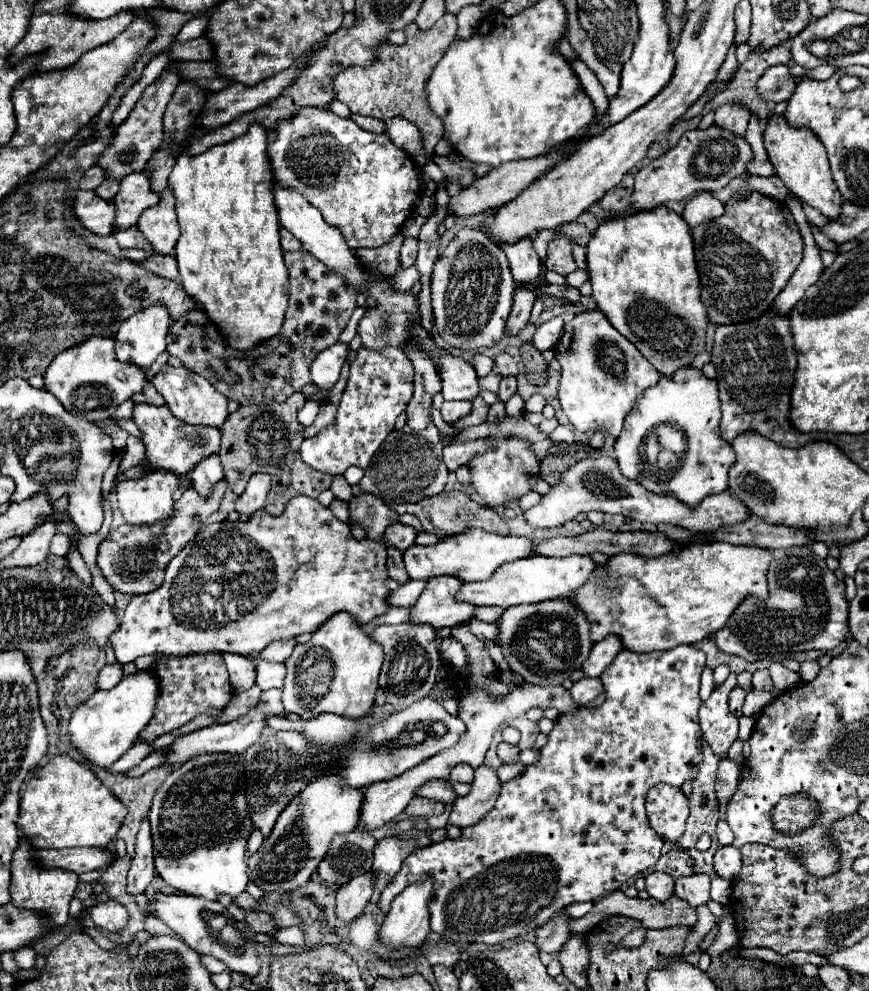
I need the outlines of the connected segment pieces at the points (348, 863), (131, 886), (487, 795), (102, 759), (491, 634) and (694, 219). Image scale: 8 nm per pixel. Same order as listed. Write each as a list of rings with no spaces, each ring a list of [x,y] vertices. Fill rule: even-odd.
[[[352,830],[344,836],[334,836],[326,856],[316,872],[328,884],[344,884],[346,880],[370,872],[376,840],[366,830]]]
[[[142,818],[140,830],[136,834],[136,854],[132,858],[132,866],[128,872],[126,892],[132,896],[142,894],[152,878],[154,878],[154,850],[152,850],[150,822],[148,818]]]
[[[480,766],[476,770],[472,790],[466,796],[460,796],[452,804],[450,822],[458,828],[466,828],[470,824],[476,824],[478,818],[482,818],[484,814],[488,814],[494,808],[500,788],[502,788],[502,782],[498,778],[496,768]]]
[[[142,670],[124,678],[118,686],[106,692],[94,692],[80,704],[68,726],[70,744],[94,766],[106,768],[116,762],[138,738],[138,732],[150,722],[154,714],[154,700],[158,698],[158,684],[150,672]]]
[[[470,620],[470,632],[478,638],[478,640],[482,640],[482,642],[492,642],[492,644],[498,644],[498,640],[496,640],[496,636],[498,636],[498,624],[486,624],[486,622],[480,622],[480,620]]]
[[[702,192],[686,202],[682,218],[690,226],[698,226],[698,224],[710,222],[712,218],[718,218],[722,214],[724,214],[724,204],[716,196],[712,196],[710,192]]]

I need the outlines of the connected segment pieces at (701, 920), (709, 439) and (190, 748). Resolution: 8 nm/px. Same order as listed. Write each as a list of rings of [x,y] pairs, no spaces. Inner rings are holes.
[[[698,906],[696,912],[698,912],[698,922],[694,924],[694,928],[692,928],[692,932],[690,932],[688,940],[686,940],[686,948],[684,948],[684,956],[682,956],[682,958],[686,958],[686,960],[688,960],[688,956],[690,956],[692,952],[698,950],[698,944],[702,942],[702,938],[704,938],[704,936],[714,928],[714,924],[716,924],[716,918],[714,918],[712,912],[708,910],[708,906]]]
[[[688,366],[688,368],[680,368],[678,372],[674,372],[672,376],[662,376],[660,382],[654,386],[654,388],[648,388],[646,392],[642,392],[634,404],[634,408],[626,414],[626,420],[624,420],[624,428],[620,432],[620,436],[616,438],[616,460],[620,464],[620,472],[626,476],[626,478],[632,478],[636,480],[638,484],[642,484],[644,488],[648,488],[650,492],[654,494],[660,494],[660,496],[674,496],[676,500],[684,502],[686,506],[690,508],[696,508],[706,496],[710,494],[720,494],[724,490],[728,490],[728,470],[730,466],[734,466],[736,462],[736,456],[734,456],[734,450],[730,444],[726,444],[720,436],[720,421],[721,421],[721,408],[719,400],[718,386],[714,384],[714,380],[702,376],[700,370]],[[658,424],[678,424],[678,428],[682,428],[682,432],[686,432],[686,464],[672,464],[672,466],[666,466],[666,468],[658,468],[658,472],[662,470],[662,474],[668,474],[670,472],[670,480],[660,480],[660,482],[652,482],[650,480],[650,464],[648,462],[648,456],[644,452],[646,448],[646,440],[648,440],[648,434],[654,432],[654,428]]]
[[[264,692],[260,704],[250,710],[246,716],[238,718],[238,720],[232,720],[228,724],[212,724],[212,726],[206,726],[206,728],[200,728],[196,732],[190,732],[190,734],[184,734],[180,738],[176,738],[170,746],[168,746],[168,752],[166,752],[166,760],[164,764],[170,764],[170,766],[176,766],[176,764],[184,764],[186,760],[194,758],[194,756],[200,756],[200,754],[216,754],[216,752],[228,752],[228,754],[244,754],[260,736],[260,730],[266,726],[266,720],[264,716],[266,714],[282,714],[282,702],[280,698],[276,696],[276,692]]]

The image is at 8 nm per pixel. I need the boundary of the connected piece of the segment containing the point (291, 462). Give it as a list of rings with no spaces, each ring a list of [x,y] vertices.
[[[294,394],[282,404],[274,406],[274,426],[270,428],[270,406],[268,404],[250,404],[240,406],[234,414],[228,416],[224,428],[222,428],[222,444],[220,444],[220,462],[224,466],[224,480],[228,482],[230,490],[234,494],[242,494],[250,476],[256,472],[266,472],[272,476],[274,484],[268,494],[268,502],[264,510],[270,516],[280,516],[286,508],[286,504],[294,496],[308,496],[318,498],[320,492],[328,490],[332,484],[330,474],[322,474],[314,468],[308,468],[308,464],[300,458],[300,444],[304,440],[300,422],[296,420],[296,412],[304,406],[304,396]]]

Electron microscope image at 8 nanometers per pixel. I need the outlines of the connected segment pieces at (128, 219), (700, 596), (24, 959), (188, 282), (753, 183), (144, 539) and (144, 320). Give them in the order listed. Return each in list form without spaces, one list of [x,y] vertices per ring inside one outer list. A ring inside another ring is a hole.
[[[134,172],[126,176],[126,180],[120,182],[120,190],[114,196],[116,206],[116,218],[114,218],[114,232],[126,230],[136,226],[140,214],[158,204],[158,194],[150,190],[150,180],[144,176],[144,172]]]
[[[698,542],[698,544],[690,544],[690,546],[682,548],[680,552],[668,552],[668,554],[662,554],[658,558],[646,558],[646,556],[638,556],[638,554],[632,554],[632,552],[620,552],[616,556],[608,556],[606,564],[598,564],[596,574],[592,574],[590,580],[582,588],[574,590],[568,598],[578,606],[578,610],[584,612],[586,620],[590,622],[590,640],[592,640],[592,644],[596,644],[598,640],[614,634],[614,636],[620,638],[620,642],[622,642],[622,646],[626,650],[632,650],[636,654],[646,654],[646,652],[652,652],[652,650],[672,650],[678,644],[696,644],[696,642],[704,640],[706,636],[712,636],[718,630],[722,630],[726,626],[726,620],[732,616],[734,608],[746,596],[756,594],[758,598],[766,600],[766,592],[768,592],[766,572],[768,572],[768,566],[770,566],[770,550],[758,548],[758,546],[732,546],[732,544],[726,544],[726,542]]]
[[[24,946],[20,950],[16,950],[16,962],[20,968],[32,968],[36,962],[36,952],[32,946]]]
[[[254,124],[246,136],[240,136],[224,146],[208,148],[198,156],[182,152],[170,174],[170,190],[176,196],[176,214],[182,228],[174,254],[180,282],[196,306],[206,312],[214,326],[218,326],[226,344],[240,352],[256,348],[258,344],[278,336],[288,308],[288,270],[282,260],[278,236],[280,224],[272,198],[274,174],[266,148],[266,128],[258,128]]]
[[[750,176],[744,186],[742,186],[742,192],[762,192],[764,196],[770,196],[774,200],[780,200],[784,202],[786,198],[786,186],[782,184],[782,180],[778,176],[770,176],[770,178],[762,178],[762,176]]]
[[[220,480],[214,488],[214,494],[210,500],[202,500],[192,488],[184,490],[182,498],[174,504],[174,512],[168,516],[164,522],[162,530],[156,530],[156,524],[152,526],[132,526],[132,524],[122,524],[116,530],[108,532],[100,546],[98,546],[98,556],[96,556],[96,566],[106,578],[106,582],[122,592],[122,594],[148,594],[156,588],[162,586],[164,582],[164,570],[168,562],[190,542],[200,530],[200,522],[208,518],[218,506],[226,490],[226,482]]]
[[[154,304],[126,318],[114,336],[118,360],[144,370],[150,368],[166,350],[168,324],[170,314],[162,304]]]

